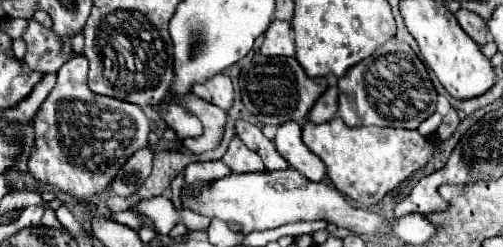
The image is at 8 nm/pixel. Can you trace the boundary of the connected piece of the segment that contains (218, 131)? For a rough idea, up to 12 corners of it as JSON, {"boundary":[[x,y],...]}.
{"boundary":[[175,96],[203,124],[203,134],[185,138],[183,148],[195,154],[217,148],[223,138],[225,110],[211,102]]}

